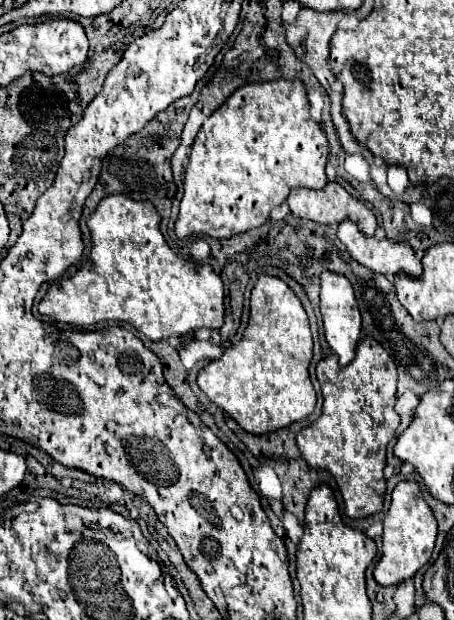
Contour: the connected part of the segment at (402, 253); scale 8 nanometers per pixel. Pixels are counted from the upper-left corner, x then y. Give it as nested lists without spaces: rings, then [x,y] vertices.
[[[349,219],[339,225],[337,237],[357,263],[373,269],[375,273],[407,273],[411,277],[419,277],[423,271],[421,261],[417,261],[413,249],[407,243],[365,237],[359,227]]]

